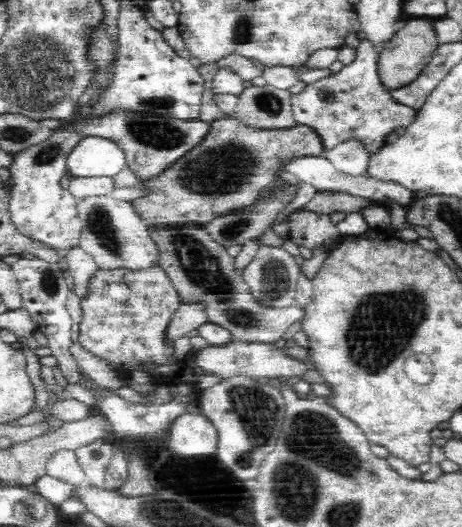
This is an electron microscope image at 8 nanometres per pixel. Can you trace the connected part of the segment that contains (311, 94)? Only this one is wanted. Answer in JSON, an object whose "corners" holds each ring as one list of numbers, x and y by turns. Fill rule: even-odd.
{"corners":[[366,41,356,48,353,62,344,66,339,72,308,84,300,94,292,95,292,110,297,124,316,128,325,140,326,150,347,140,363,140,372,154,386,144,389,133,397,127,407,127,415,121,417,112,393,98,392,90,383,82,379,73,377,52]]}

